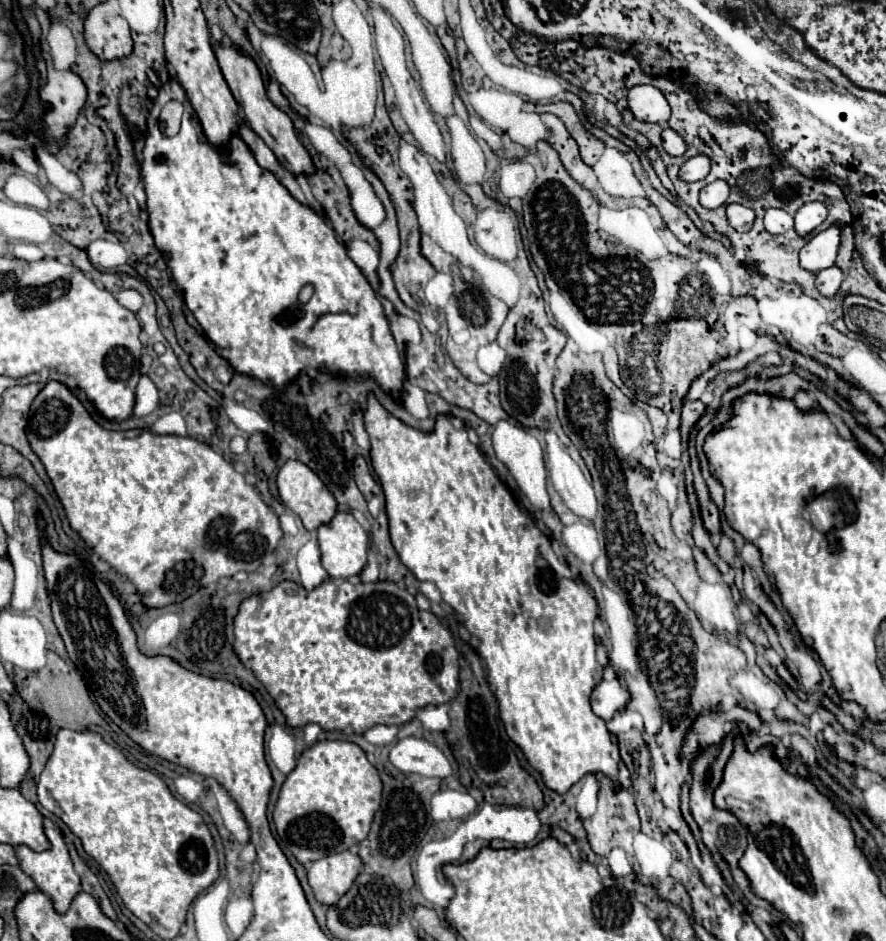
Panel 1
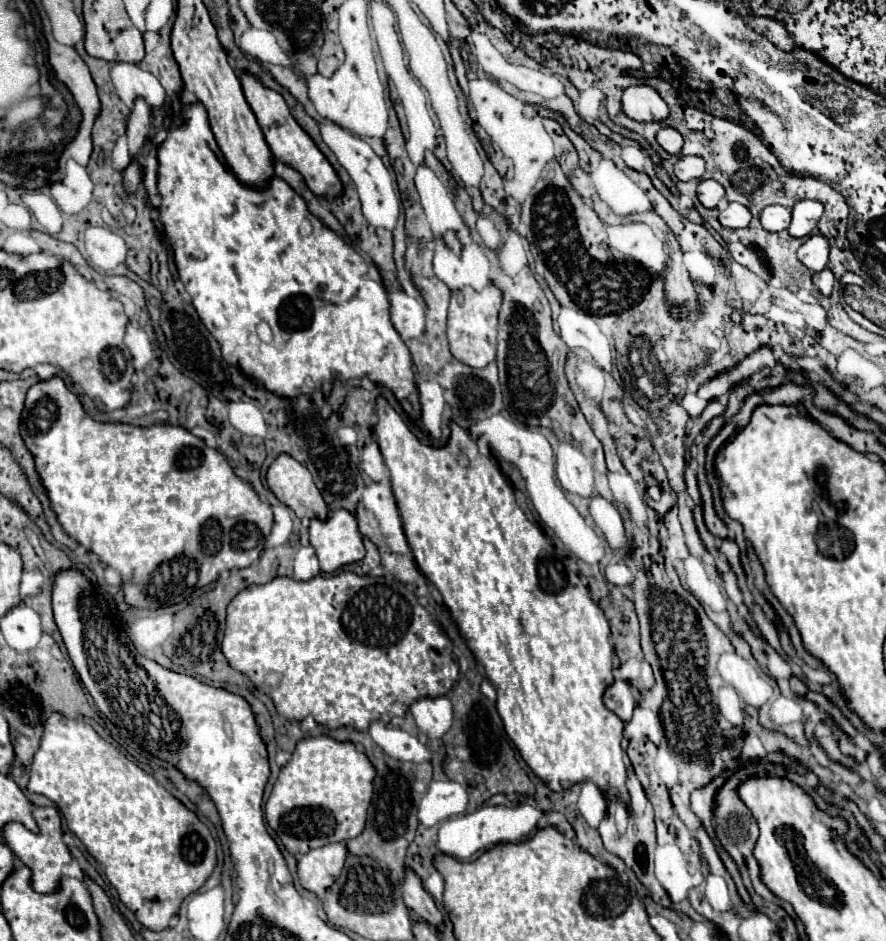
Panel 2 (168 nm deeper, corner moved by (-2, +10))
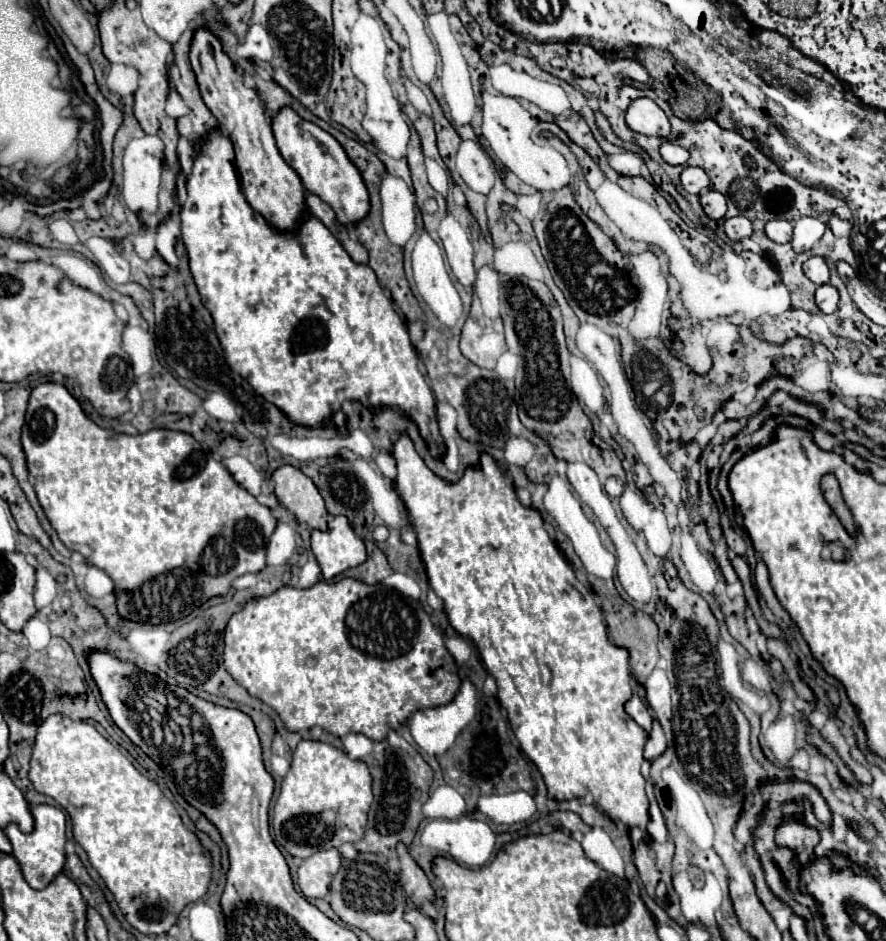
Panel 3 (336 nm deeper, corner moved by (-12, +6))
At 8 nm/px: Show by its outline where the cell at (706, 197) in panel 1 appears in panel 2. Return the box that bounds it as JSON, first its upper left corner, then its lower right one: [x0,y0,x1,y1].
[697,180,725,208]

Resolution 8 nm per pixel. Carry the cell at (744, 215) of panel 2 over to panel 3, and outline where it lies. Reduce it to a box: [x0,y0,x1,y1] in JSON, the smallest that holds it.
[725,216,753,242]

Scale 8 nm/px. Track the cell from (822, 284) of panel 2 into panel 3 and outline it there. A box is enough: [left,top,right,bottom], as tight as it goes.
[815,284,839,314]

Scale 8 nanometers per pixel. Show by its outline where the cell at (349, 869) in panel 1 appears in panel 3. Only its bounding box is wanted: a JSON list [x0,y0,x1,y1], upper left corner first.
[299,848,341,898]

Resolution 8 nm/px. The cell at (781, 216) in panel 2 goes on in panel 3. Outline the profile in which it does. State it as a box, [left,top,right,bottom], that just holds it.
[765,220,793,242]

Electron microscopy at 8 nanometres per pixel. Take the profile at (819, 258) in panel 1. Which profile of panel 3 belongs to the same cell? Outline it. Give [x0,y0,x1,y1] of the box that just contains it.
[803,256,829,286]

